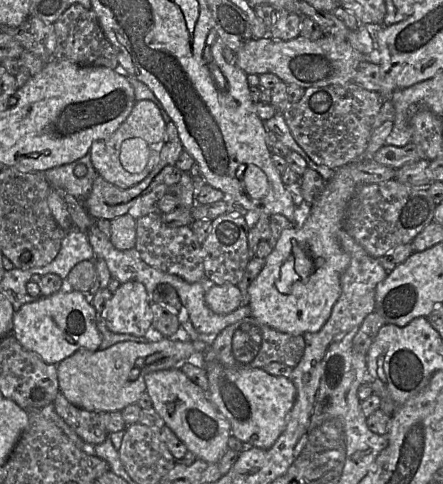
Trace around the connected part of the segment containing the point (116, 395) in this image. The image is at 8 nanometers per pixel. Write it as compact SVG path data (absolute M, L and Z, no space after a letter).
M175 335L164 338L158 342L118 342L107 349L90 351L79 349L71 356L57 364L59 392L75 406L95 412L114 412L122 411L126 406L137 403L143 392L146 391L145 376L151 372L171 368L181 369L188 363L191 357L202 356L208 350L206 342L180 341L175 339Z

